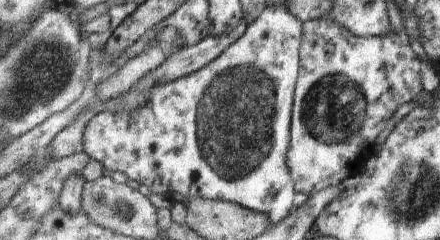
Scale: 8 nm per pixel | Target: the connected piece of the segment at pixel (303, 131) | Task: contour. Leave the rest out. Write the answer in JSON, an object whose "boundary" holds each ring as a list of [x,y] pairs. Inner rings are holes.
{"boundary":[[[329,16],[304,22],[304,32],[304,44],[301,48],[303,68],[301,68],[292,111],[292,140],[291,148],[289,148],[288,153],[288,164],[291,168],[293,179],[296,181],[298,191],[311,197],[324,189],[340,186],[348,177],[361,173],[359,172],[361,171],[361,165],[367,167],[370,157],[374,155],[371,152],[373,151],[373,145],[375,145],[377,137],[385,131],[387,121],[395,115],[395,111],[397,111],[401,105],[405,105],[405,103],[409,103],[409,101],[415,101],[416,97],[421,95],[424,89],[423,79],[421,79],[421,58],[415,53],[411,41],[409,41],[410,35],[408,34],[405,21],[403,21],[403,27],[400,30],[395,28],[395,30],[391,30],[385,37],[358,36],[344,25],[341,25],[341,22]]]}

